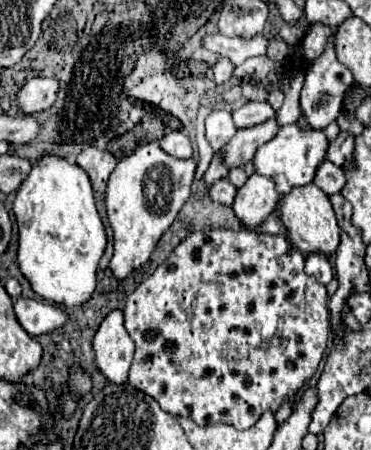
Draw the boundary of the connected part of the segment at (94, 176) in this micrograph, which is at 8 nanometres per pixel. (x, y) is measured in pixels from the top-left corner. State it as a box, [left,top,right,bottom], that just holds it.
[77,145,117,219]

